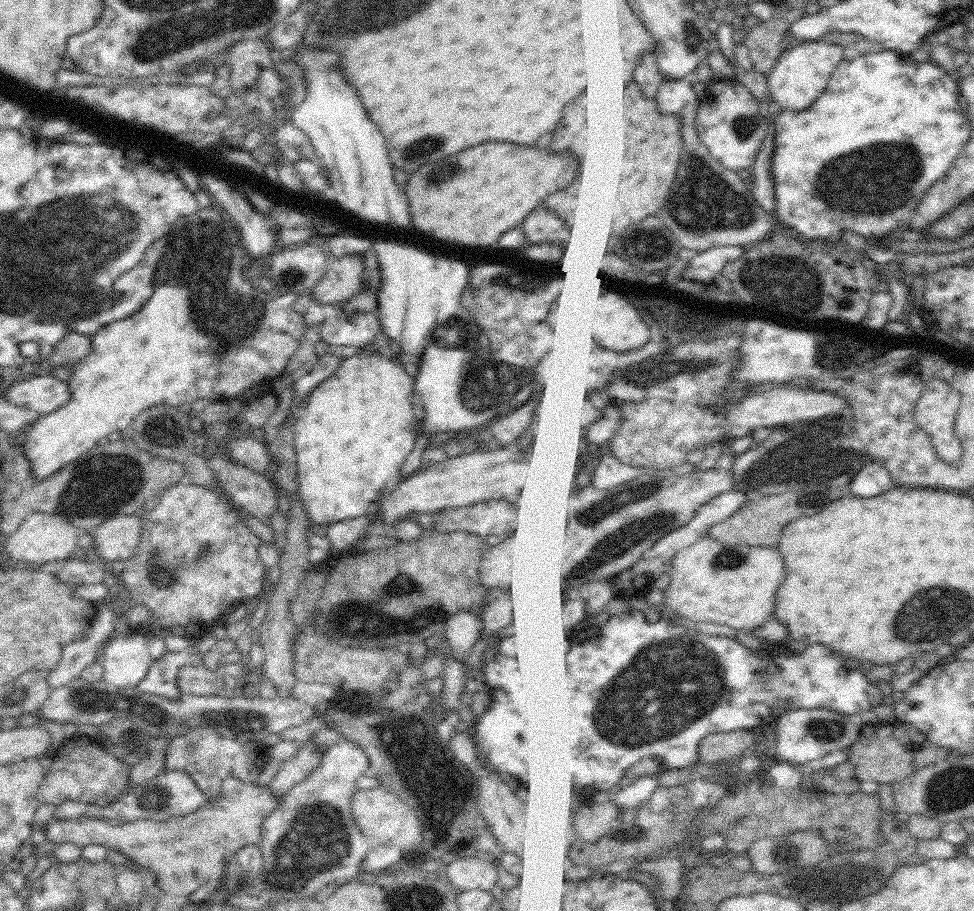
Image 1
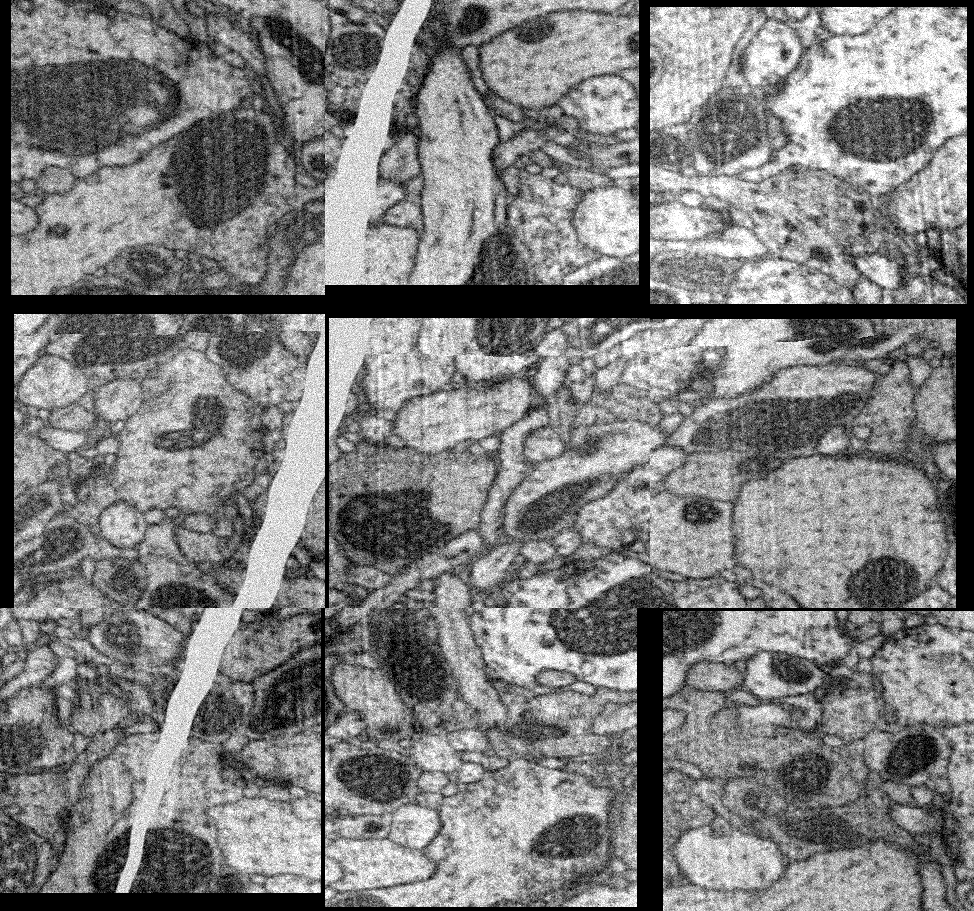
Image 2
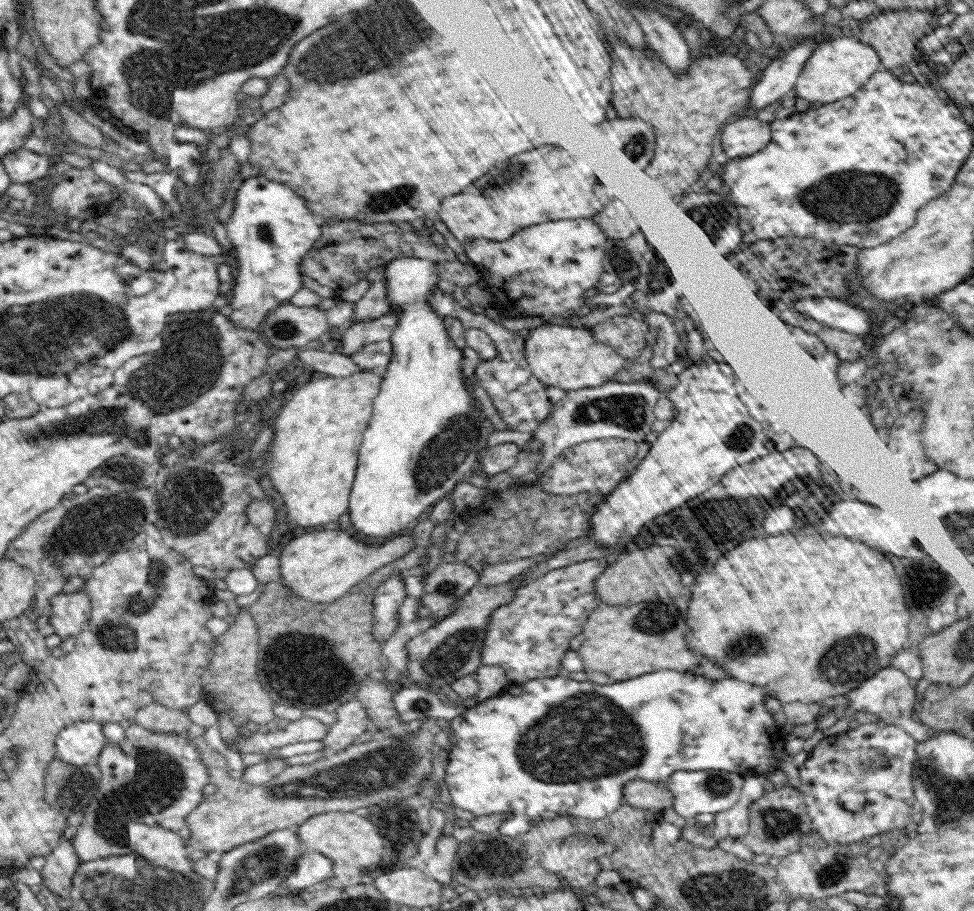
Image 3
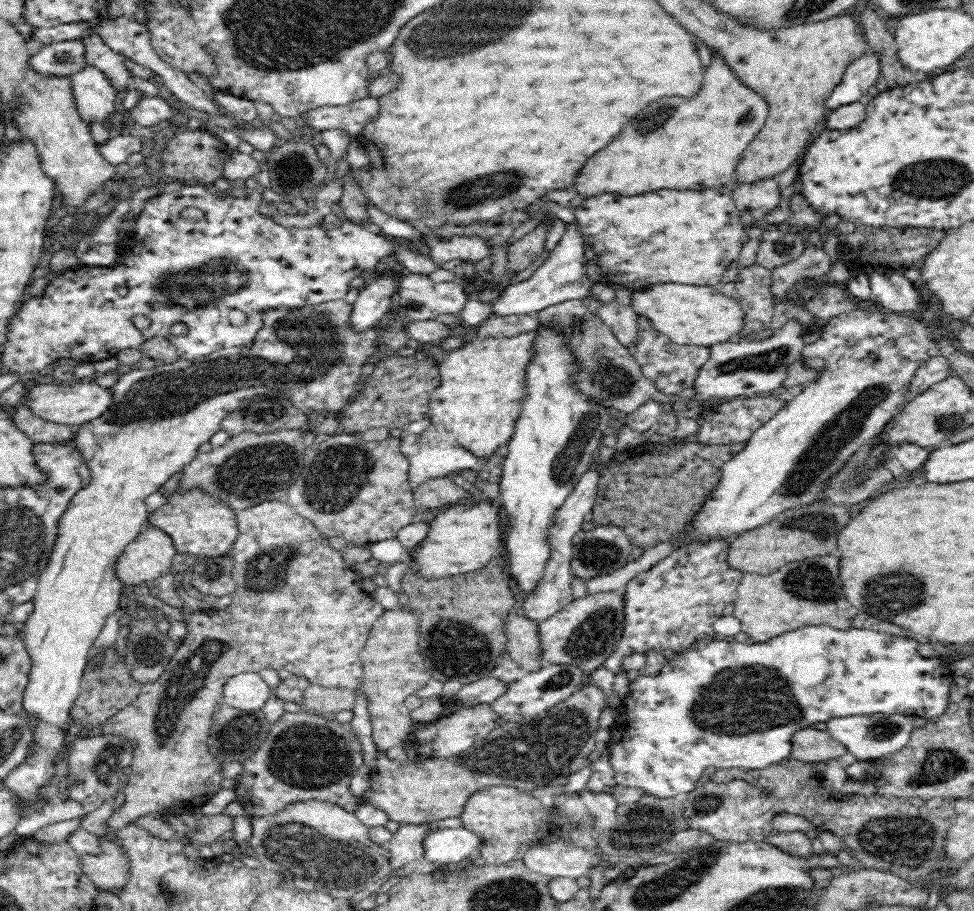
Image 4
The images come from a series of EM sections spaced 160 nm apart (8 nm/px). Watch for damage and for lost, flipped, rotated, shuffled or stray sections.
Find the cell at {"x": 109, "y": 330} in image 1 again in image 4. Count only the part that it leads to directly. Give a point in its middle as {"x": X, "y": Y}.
{"x": 159, "y": 417}

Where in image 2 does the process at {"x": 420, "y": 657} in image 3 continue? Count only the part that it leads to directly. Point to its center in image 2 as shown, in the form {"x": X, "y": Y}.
{"x": 552, "y": 491}

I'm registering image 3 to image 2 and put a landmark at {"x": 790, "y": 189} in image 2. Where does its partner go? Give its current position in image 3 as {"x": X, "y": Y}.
{"x": 780, "y": 258}

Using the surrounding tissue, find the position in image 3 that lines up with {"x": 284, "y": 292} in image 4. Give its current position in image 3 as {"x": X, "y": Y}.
{"x": 143, "y": 348}

